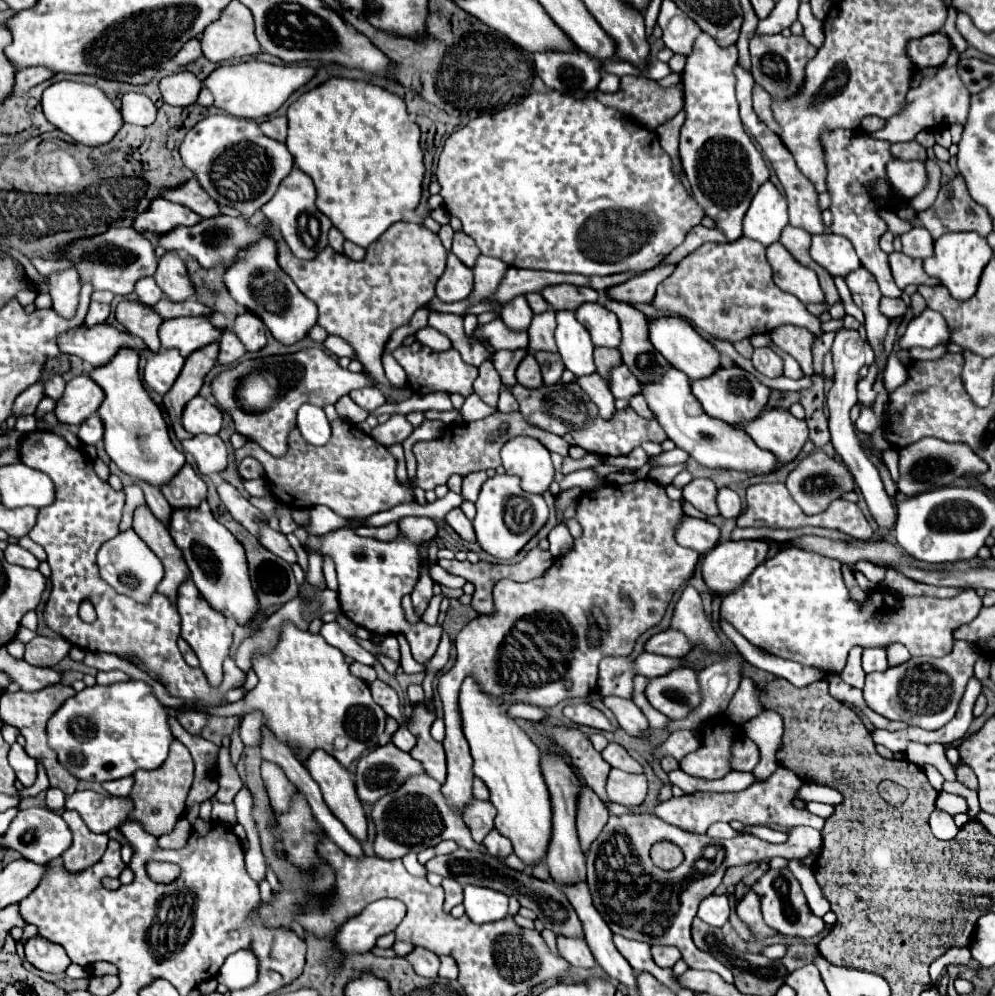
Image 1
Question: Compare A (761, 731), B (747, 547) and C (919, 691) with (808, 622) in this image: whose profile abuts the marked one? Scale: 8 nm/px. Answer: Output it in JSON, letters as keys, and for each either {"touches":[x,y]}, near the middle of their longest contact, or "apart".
{"A":"apart","B":{"touches":[746,579]},"C":{"touches":[935,656]}}

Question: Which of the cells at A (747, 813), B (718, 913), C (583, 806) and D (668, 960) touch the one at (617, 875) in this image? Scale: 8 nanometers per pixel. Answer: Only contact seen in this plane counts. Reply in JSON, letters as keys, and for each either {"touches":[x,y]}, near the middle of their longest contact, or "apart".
{"A":{"touches":[677,824]},"B":{"touches":[700,902]},"C":{"touches":[598,833]},"D":{"touches":[670,944]}}

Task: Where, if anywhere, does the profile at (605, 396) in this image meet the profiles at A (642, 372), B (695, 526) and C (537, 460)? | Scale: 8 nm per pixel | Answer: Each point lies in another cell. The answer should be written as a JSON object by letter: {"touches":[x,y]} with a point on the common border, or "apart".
{"A":"apart","B":"apart","C":"apart"}

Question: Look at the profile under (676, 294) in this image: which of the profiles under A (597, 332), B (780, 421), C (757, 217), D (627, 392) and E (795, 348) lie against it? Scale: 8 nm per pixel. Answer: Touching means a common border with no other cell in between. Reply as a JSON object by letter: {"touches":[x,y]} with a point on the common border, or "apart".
{"A":"apart","B":"apart","C":{"touches":[755,240]},"D":"apart","E":{"touches":[795,325]}}

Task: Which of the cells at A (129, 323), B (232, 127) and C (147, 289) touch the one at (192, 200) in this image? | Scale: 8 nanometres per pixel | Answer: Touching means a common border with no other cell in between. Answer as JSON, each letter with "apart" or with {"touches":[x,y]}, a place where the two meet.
{"A":"apart","B":{"touches":[205,191]},"C":"apart"}

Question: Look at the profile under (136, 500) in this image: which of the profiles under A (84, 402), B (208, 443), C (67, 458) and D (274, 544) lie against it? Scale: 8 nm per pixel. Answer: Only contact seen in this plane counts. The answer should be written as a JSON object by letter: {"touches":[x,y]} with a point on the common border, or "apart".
{"A":"apart","B":"apart","C":{"touches":[122,509]},"D":"apart"}

